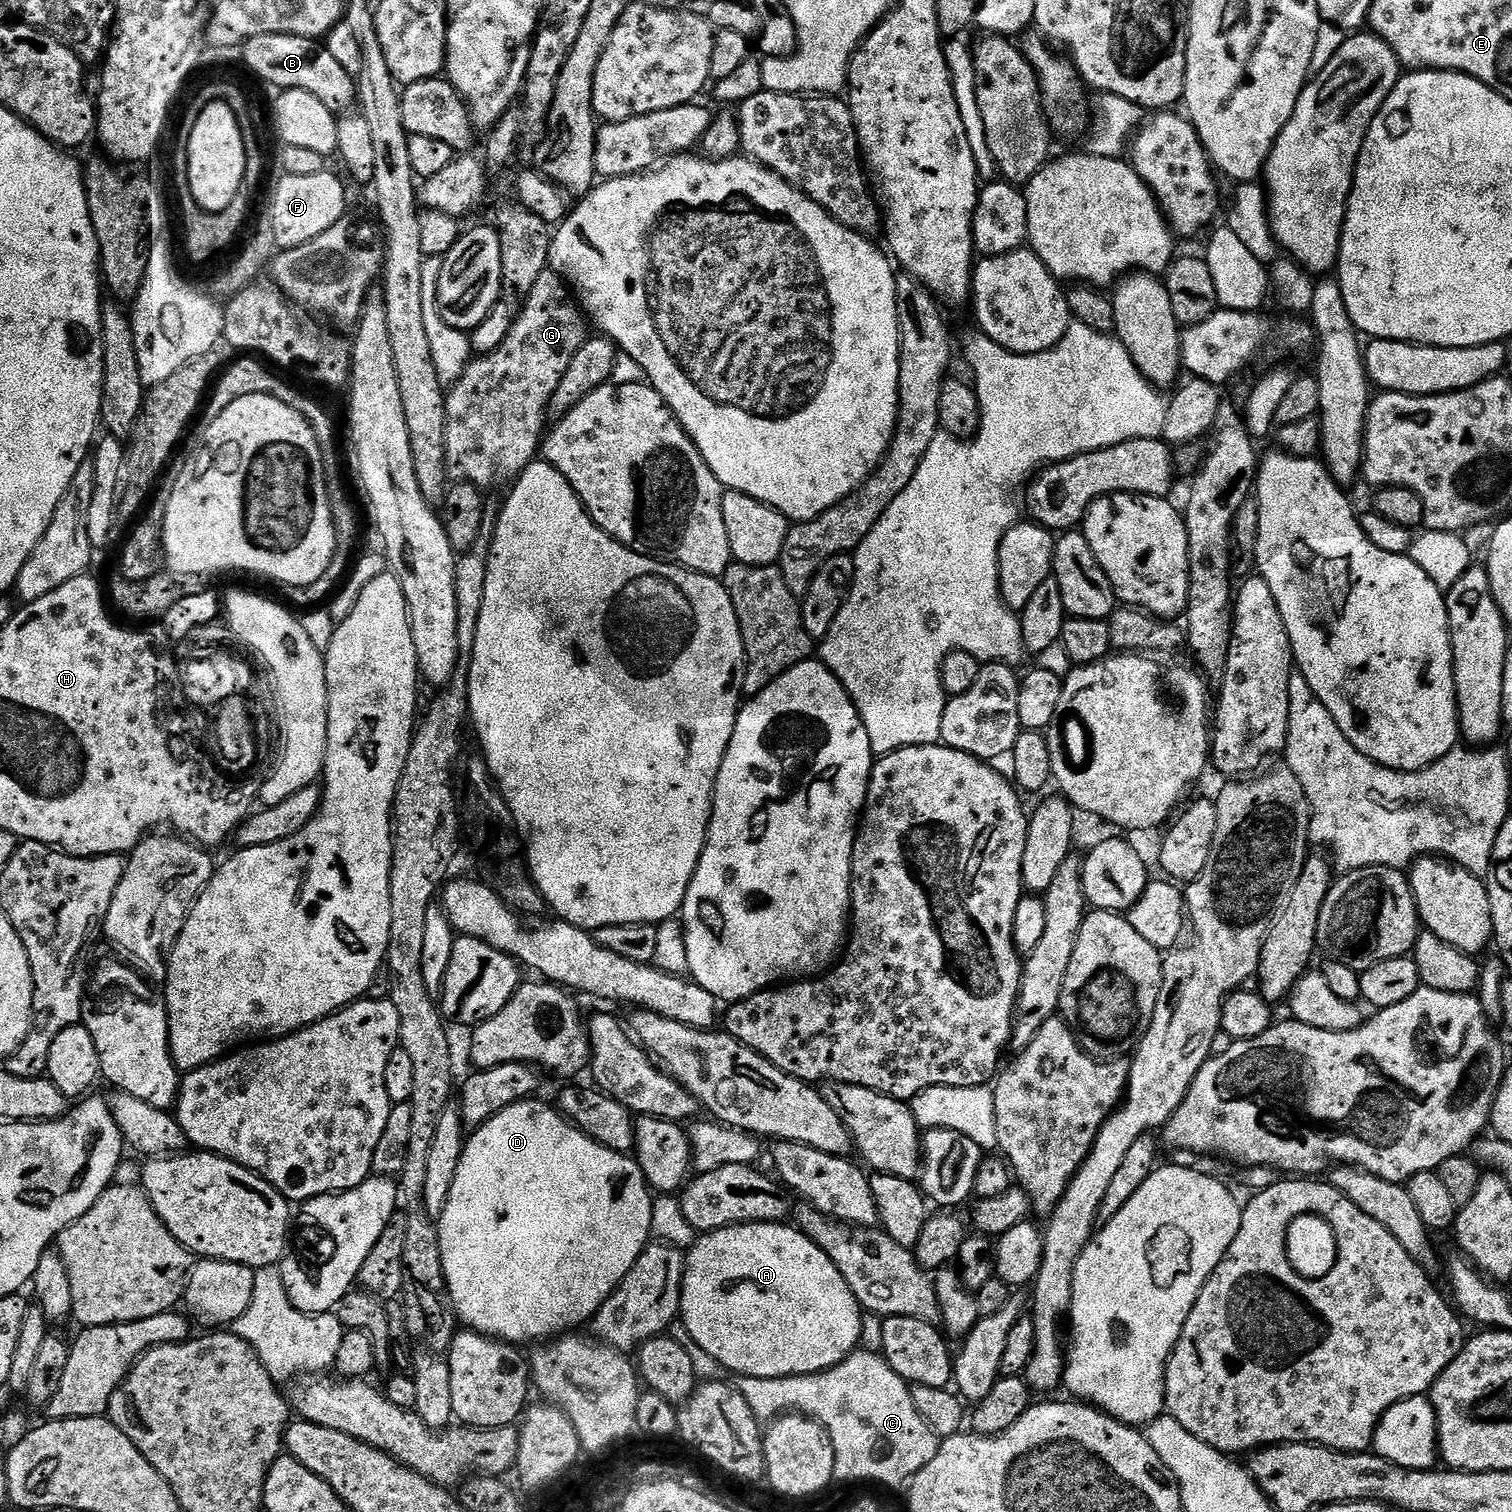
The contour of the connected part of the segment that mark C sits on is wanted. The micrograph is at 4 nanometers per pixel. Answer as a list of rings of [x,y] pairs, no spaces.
[[[879,1351],[851,1352],[838,1366],[814,1374],[781,1380],[758,1378],[754,1387],[756,1392],[745,1391],[744,1397],[757,1420],[771,1422],[789,1410],[799,1410],[827,1428],[834,1446],[837,1481],[905,1483],[918,1475],[940,1449],[941,1437],[934,1435],[922,1414],[918,1414],[908,1381],[891,1368]]]

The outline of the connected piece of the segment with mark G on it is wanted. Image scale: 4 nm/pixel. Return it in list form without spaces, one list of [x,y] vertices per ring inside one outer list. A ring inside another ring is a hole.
[[[546,270],[538,274],[530,294],[523,297],[521,304],[524,305],[515,313],[512,328],[502,346],[487,355],[480,354],[469,360],[462,378],[450,385],[444,397],[444,450],[448,475],[453,481],[473,484],[481,490],[487,490],[491,484],[500,484],[503,480],[515,481],[524,467],[537,459],[546,436],[544,420],[549,417],[550,398],[554,390],[558,390],[558,382],[562,382],[562,374],[566,374],[570,358],[578,354],[590,336],[586,317],[572,289],[557,272]]]

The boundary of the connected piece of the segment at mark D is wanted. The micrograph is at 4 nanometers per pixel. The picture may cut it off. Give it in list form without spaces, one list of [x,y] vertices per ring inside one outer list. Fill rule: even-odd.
[[[529,1098],[511,1104],[467,1137],[453,1188],[438,1219],[444,1281],[457,1321],[465,1329],[480,1332],[489,1338],[499,1338],[513,1346],[544,1342],[579,1329],[576,1328],[579,1324],[587,1325],[595,1317],[596,1311],[604,1305],[606,1298],[610,1298],[610,1294],[622,1282],[622,1278],[630,1274],[630,1266],[638,1262],[638,1258],[648,1247],[652,1236],[653,1199],[653,1189],[649,1188],[648,1179],[631,1155],[602,1146],[577,1128],[571,1120],[565,1120],[553,1105],[551,1108],[550,1105],[543,1104],[540,1098]]]

